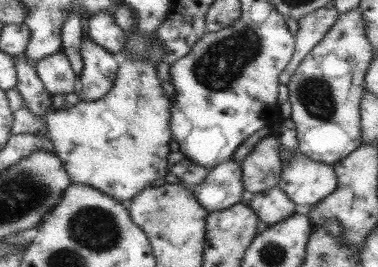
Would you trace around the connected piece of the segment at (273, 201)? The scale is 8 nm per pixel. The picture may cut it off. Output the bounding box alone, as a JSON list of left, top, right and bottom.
[247,186,300,227]

